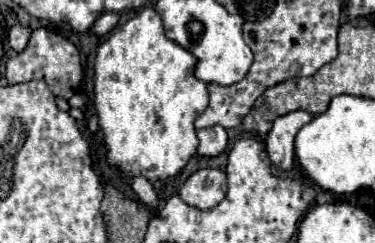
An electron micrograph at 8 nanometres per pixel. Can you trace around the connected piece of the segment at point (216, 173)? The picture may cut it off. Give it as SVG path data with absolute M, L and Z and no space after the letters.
M198 169L180 187L180 199L198 209L212 209L226 195L226 173L220 169Z

